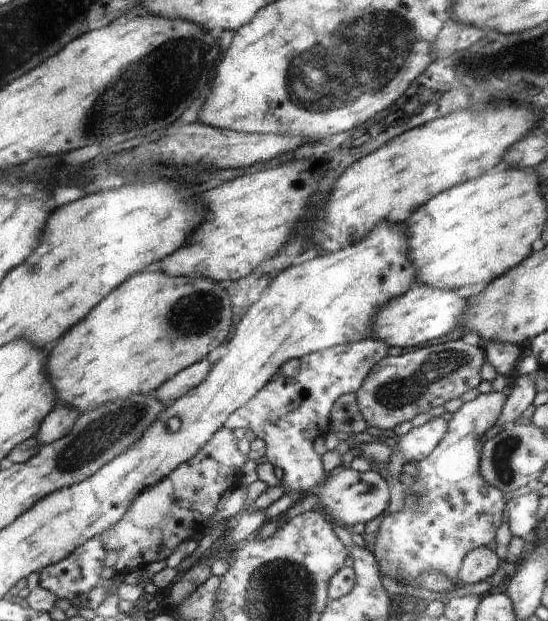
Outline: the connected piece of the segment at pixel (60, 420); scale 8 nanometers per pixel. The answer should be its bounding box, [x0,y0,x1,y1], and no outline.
[35,402,78,446]

